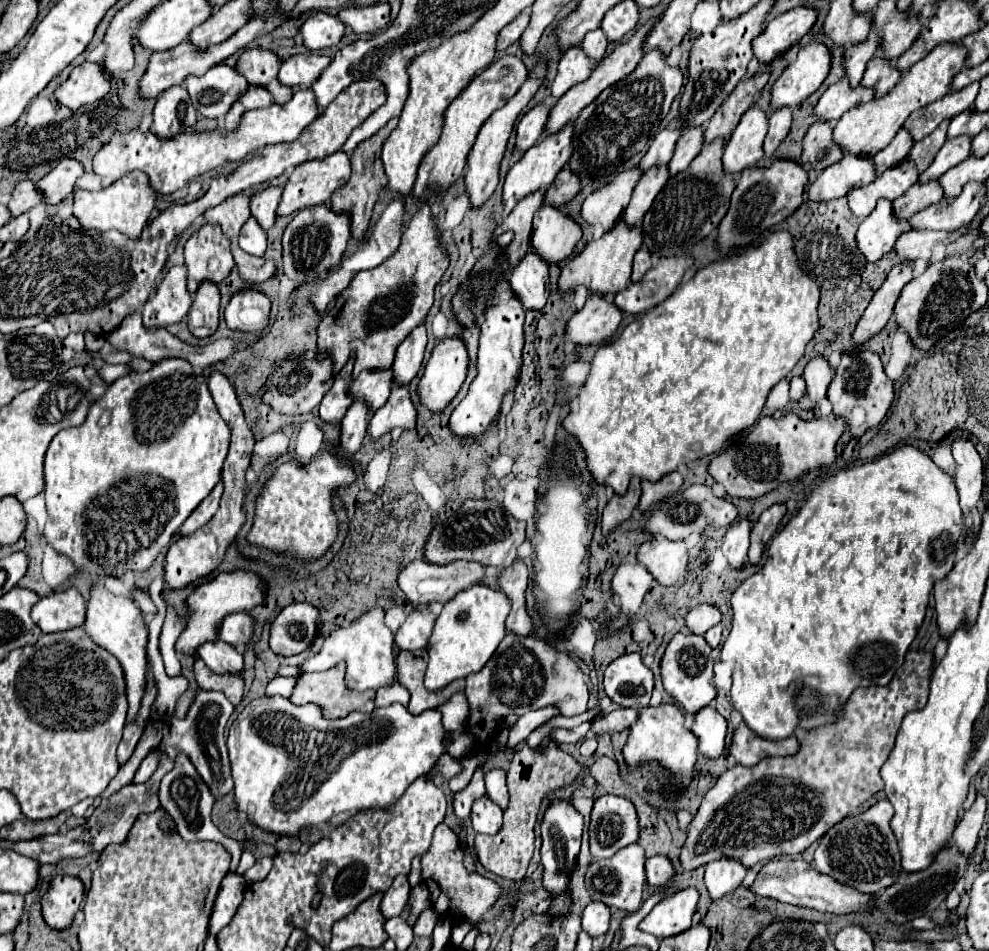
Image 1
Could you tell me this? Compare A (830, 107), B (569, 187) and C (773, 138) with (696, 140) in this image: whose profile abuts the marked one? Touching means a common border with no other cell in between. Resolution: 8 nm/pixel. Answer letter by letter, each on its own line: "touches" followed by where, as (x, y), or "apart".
A: apart
B: apart
C: apart

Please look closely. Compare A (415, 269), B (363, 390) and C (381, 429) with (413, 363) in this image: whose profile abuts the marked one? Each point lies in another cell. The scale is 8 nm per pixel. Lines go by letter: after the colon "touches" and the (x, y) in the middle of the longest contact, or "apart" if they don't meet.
A: touches (402, 343)
B: touches (391, 377)
C: touches (399, 385)

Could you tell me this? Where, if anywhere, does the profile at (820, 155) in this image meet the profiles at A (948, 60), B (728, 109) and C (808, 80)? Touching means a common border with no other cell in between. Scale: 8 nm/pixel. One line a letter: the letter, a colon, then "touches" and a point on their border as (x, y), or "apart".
A: touches (833, 143)
B: apart
C: apart

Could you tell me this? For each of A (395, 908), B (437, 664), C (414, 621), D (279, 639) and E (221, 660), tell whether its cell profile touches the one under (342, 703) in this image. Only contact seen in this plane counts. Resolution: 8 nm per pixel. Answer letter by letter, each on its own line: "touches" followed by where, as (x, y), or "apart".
A: apart
B: apart
C: apart
D: apart
E: apart

